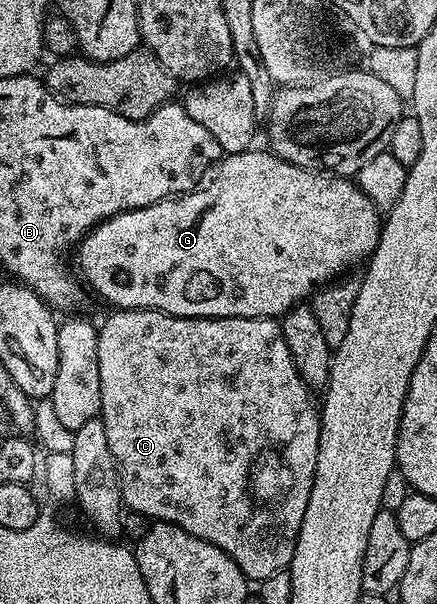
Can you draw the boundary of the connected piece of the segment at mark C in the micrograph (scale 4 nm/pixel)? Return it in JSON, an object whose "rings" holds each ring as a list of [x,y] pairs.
{"rings":[[[122,308],[110,311],[105,321],[100,321],[97,337],[99,346],[99,394],[101,411],[99,417],[106,431],[107,443],[117,463],[118,478],[124,507],[142,512],[153,522],[174,524],[195,538],[203,538],[219,550],[223,550],[241,568],[245,579],[260,582],[271,574],[284,572],[289,567],[298,544],[299,526],[303,526],[303,514],[307,514],[307,498],[311,498],[311,486],[315,478],[315,466],[319,458],[321,417],[318,405],[313,405],[310,388],[305,385],[287,342],[283,342],[281,325],[276,319],[243,318],[242,316],[219,316],[198,318],[195,316],[168,316],[153,308]]]}

